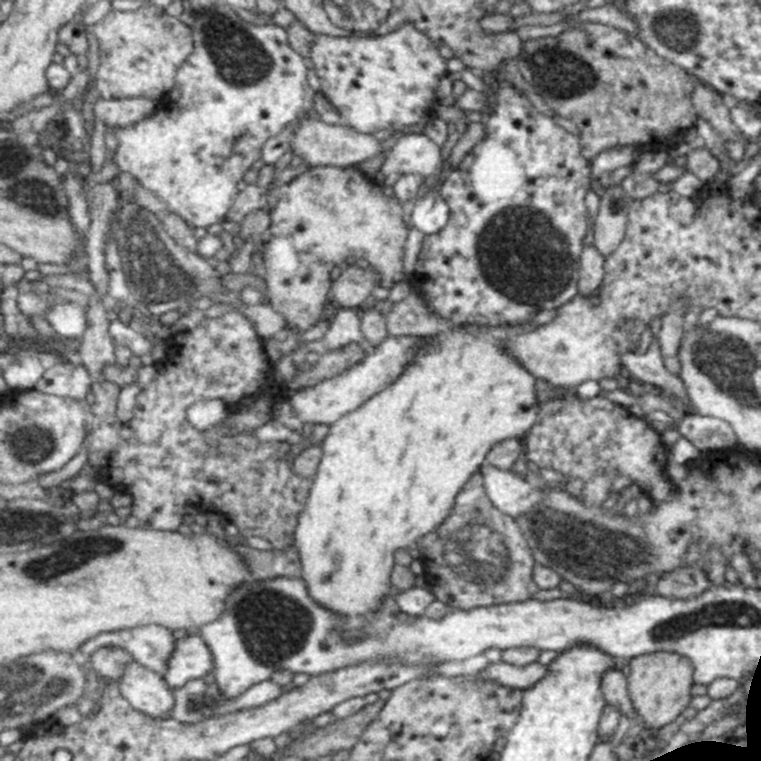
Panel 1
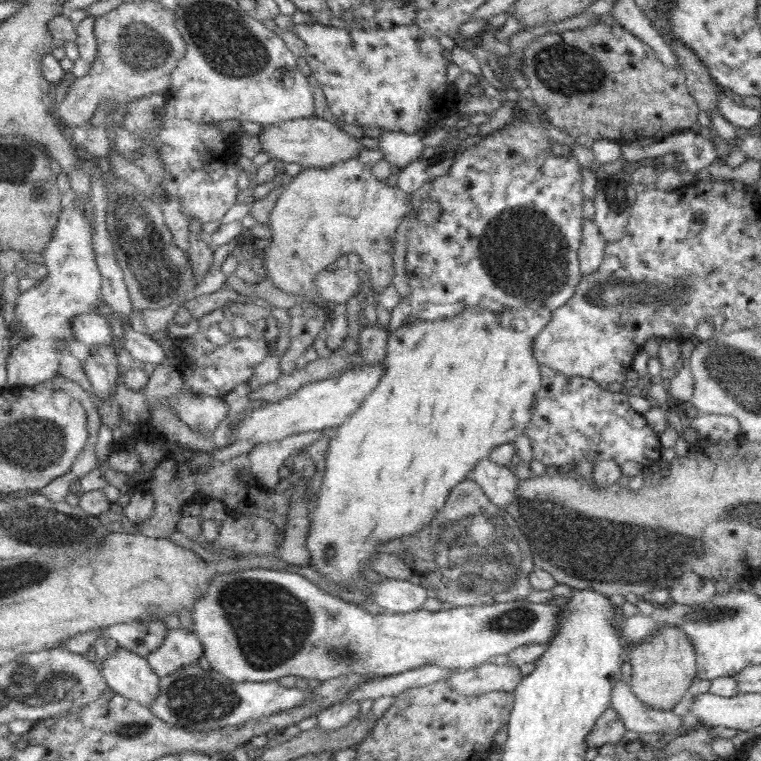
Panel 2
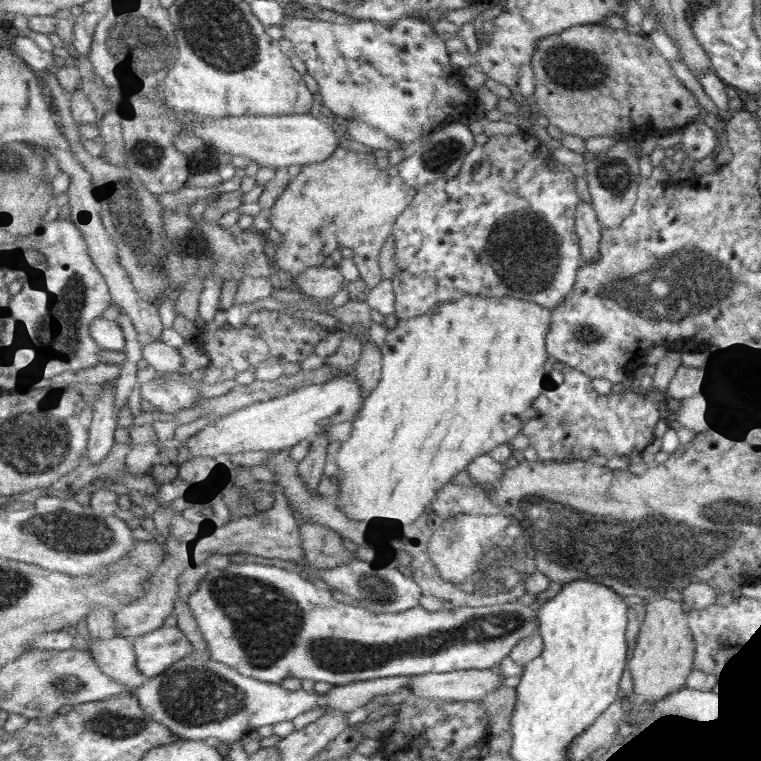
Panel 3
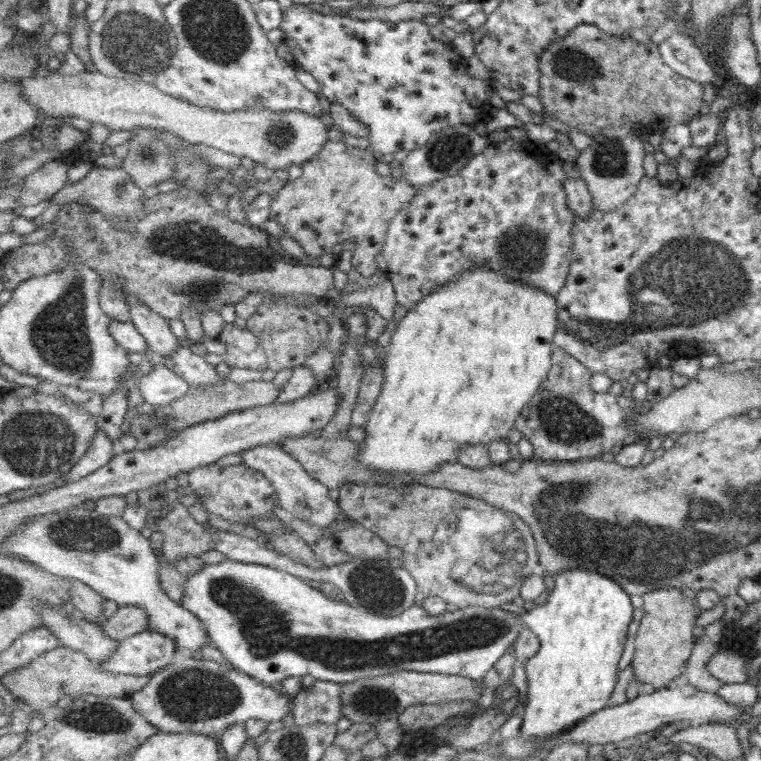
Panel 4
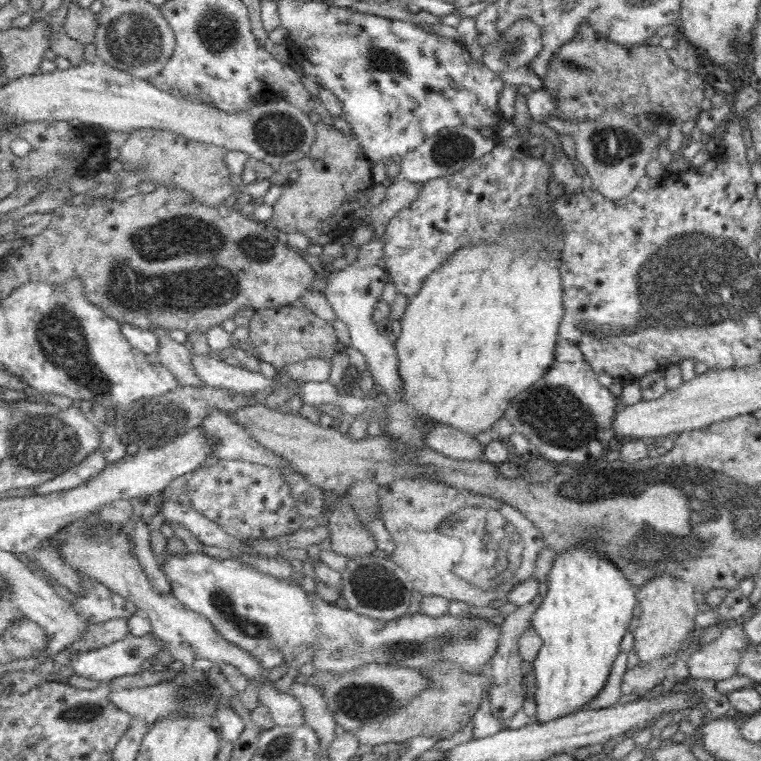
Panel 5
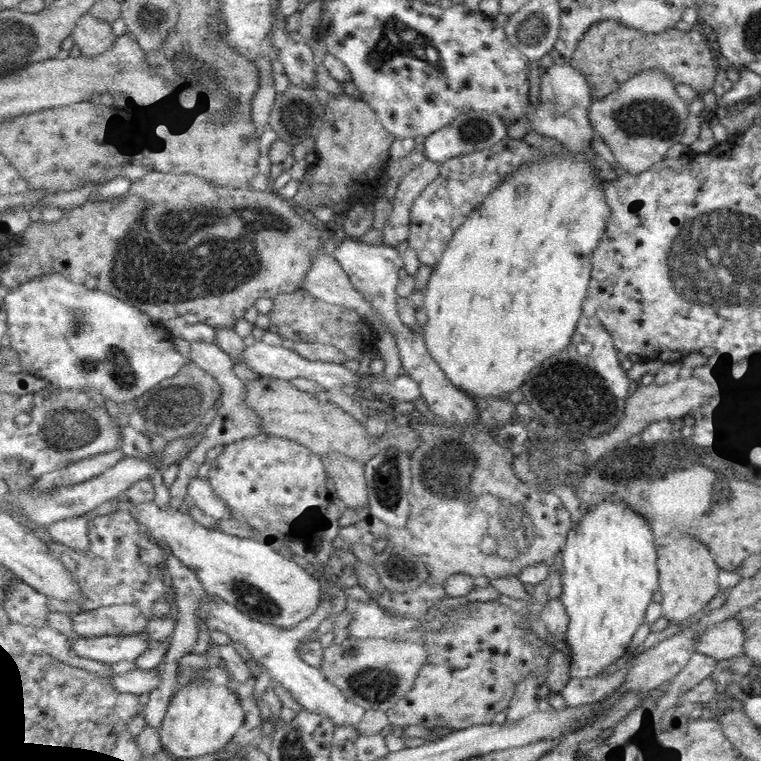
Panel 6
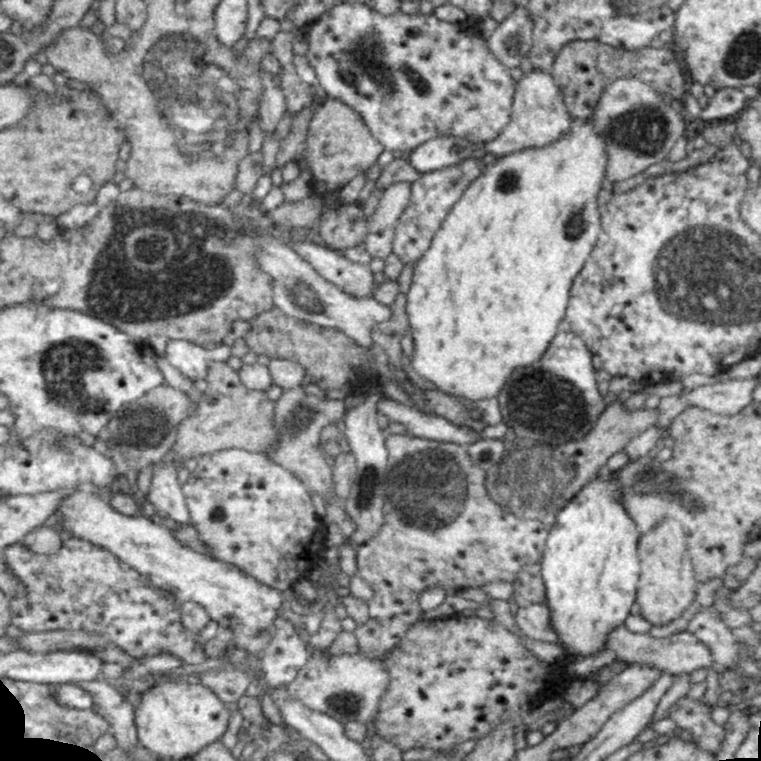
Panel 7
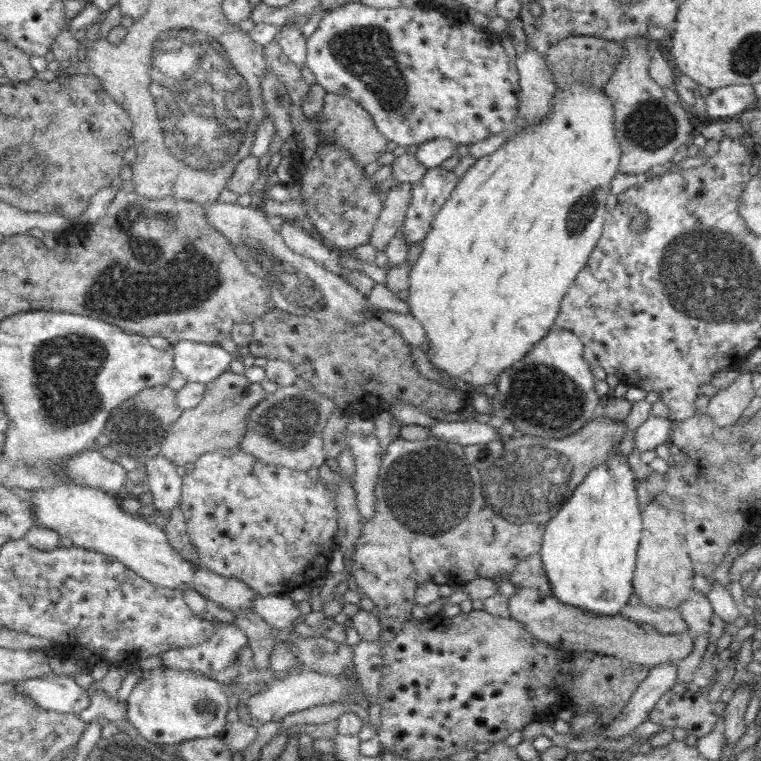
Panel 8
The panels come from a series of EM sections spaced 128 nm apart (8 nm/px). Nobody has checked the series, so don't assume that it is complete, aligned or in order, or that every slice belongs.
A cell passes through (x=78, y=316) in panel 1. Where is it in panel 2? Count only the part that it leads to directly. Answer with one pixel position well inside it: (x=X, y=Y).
(x=92, y=330)

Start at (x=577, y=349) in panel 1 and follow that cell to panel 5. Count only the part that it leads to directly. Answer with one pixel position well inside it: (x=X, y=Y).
(x=670, y=273)

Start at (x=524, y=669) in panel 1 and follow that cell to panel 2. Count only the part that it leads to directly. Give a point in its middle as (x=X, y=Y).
(x=489, y=678)

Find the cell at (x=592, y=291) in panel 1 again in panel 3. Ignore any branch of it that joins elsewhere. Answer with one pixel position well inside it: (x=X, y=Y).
(x=589, y=232)

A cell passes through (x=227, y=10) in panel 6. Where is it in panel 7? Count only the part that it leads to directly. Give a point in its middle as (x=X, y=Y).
(x=232, y=17)

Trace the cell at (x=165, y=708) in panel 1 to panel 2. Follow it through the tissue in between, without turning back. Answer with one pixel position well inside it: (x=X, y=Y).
(x=130, y=674)

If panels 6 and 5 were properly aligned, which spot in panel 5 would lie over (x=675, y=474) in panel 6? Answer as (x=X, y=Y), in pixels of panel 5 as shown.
(x=653, y=492)

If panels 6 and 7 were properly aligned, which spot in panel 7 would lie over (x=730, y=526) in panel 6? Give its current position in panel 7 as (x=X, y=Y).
(x=708, y=544)

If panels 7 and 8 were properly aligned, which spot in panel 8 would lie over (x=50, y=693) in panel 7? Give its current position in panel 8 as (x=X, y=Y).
(x=50, y=693)

